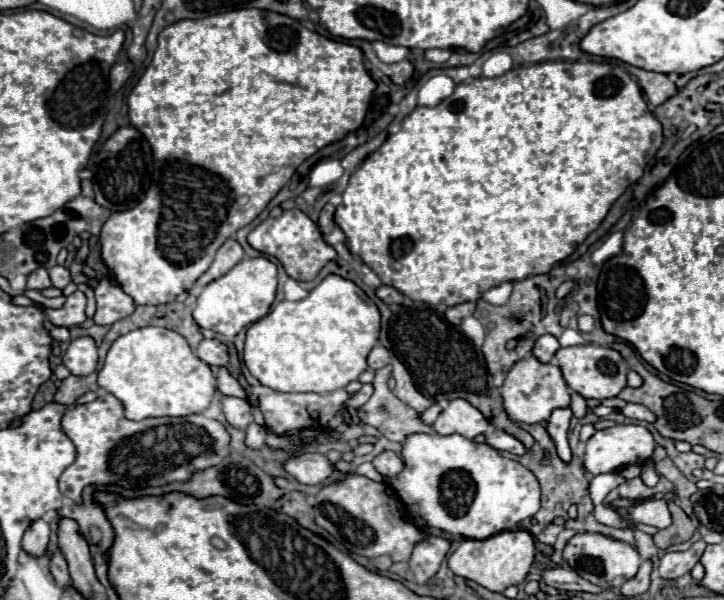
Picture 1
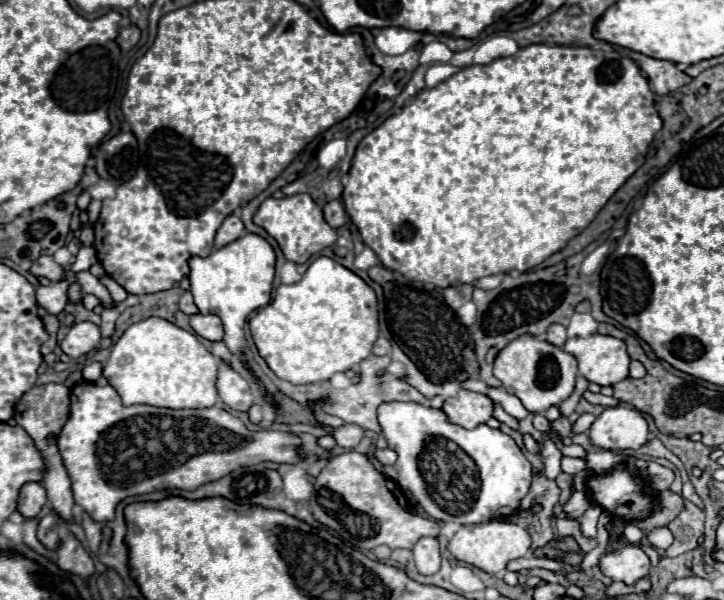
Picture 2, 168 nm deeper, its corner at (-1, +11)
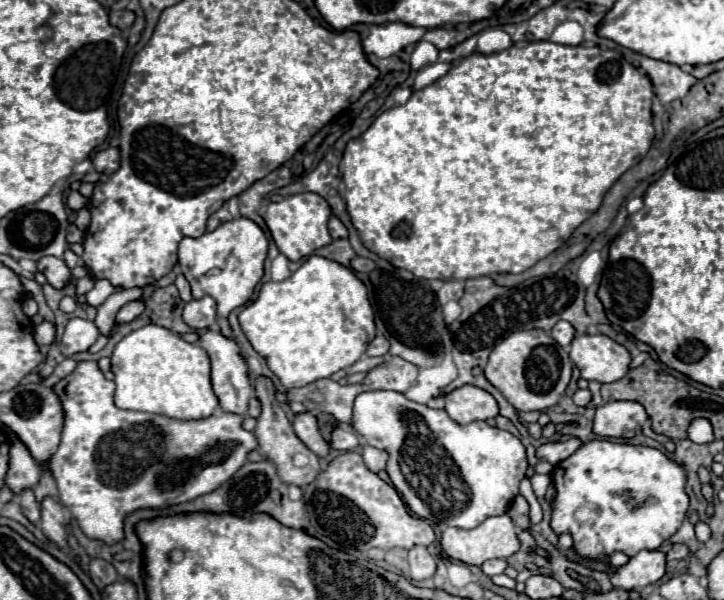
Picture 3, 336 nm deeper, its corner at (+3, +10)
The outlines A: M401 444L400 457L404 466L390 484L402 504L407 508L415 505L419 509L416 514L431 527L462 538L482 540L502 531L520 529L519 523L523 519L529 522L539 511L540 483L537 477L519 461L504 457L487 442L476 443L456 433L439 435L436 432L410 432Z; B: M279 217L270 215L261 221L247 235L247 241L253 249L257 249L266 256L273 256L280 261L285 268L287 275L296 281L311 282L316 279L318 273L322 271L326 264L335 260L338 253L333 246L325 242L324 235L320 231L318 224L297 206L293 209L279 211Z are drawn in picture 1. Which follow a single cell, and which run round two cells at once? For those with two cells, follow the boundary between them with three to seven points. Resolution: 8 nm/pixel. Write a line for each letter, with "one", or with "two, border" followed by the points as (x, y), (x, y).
A: one
B: one

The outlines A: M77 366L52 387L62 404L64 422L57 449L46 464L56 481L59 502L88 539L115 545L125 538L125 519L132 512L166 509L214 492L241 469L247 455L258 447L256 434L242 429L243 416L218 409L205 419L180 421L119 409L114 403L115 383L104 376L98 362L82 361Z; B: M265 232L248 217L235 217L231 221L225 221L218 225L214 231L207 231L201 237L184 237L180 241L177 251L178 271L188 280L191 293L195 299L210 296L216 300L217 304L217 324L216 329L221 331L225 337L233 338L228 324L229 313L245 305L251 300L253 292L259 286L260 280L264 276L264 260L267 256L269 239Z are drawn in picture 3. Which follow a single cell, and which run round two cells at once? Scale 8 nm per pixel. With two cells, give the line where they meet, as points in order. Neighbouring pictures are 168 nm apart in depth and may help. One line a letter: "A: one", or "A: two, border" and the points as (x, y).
A: one
B: one

